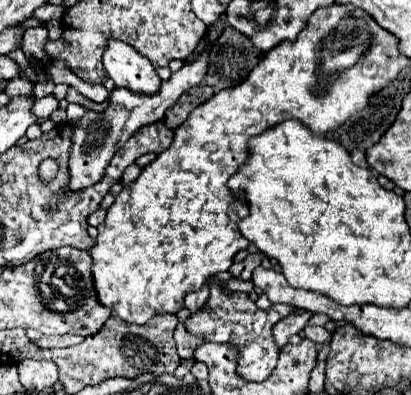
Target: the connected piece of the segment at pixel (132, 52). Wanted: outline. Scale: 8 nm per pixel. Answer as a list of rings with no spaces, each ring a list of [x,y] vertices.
[[[108,39],[102,63],[118,87],[128,87],[134,93],[156,93],[162,83],[154,65],[134,47],[118,39]]]

